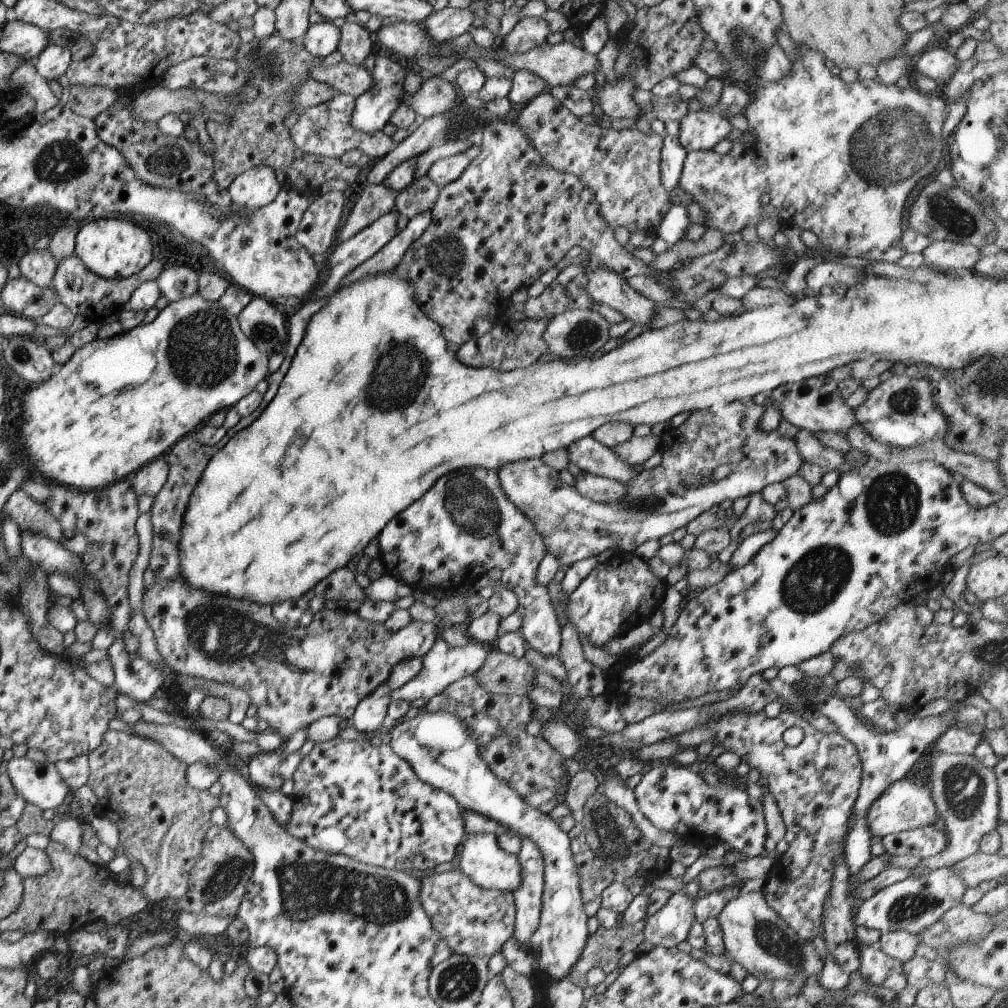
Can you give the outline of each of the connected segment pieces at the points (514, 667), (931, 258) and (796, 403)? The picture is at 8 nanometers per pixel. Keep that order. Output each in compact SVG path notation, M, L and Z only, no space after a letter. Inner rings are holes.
M492 647L487 658L485 658L485 662L481 664L481 668L475 670L473 677L477 679L478 686L491 694L523 696L529 692L535 674L535 670L524 661L524 657L515 658Z
M930 241L929 246L920 252L924 263L933 268L972 270L982 256L973 245L945 241Z
M828 375L811 377L807 380L801 380L801 382L779 385L767 394L756 394L752 398L752 401L764 409L775 404L779 408L780 420L785 420L785 422L796 426L798 429L805 429L811 433L821 431L843 433L856 423L855 416L853 416L854 410L851 410L841 400L835 382Z

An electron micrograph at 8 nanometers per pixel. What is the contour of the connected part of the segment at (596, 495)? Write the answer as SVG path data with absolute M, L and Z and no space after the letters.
M579 472L573 476L573 482L573 488L581 496L591 498L597 503L615 502L625 492L621 482L605 476L595 476L591 472Z

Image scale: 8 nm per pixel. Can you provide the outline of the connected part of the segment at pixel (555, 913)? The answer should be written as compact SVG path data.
M423 710L414 718L405 719L391 727L391 750L409 764L421 782L447 792L462 810L471 810L481 816L497 820L511 833L533 840L543 858L543 892L536 938L539 944L538 969L552 980L563 979L581 954L587 942L586 914L579 892L580 878L572 859L570 840L566 832L547 814L527 806L511 786L499 780L481 760L477 745L471 738L471 729L448 710Z

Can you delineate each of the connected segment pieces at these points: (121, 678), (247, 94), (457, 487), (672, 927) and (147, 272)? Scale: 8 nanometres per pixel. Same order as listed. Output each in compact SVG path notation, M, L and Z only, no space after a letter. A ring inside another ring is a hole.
M117 638L109 652L112 669L114 672L114 684L117 694L126 695L142 706L151 697L159 694L159 686L163 682L161 668L155 668L151 662L143 658L121 652L121 640ZM125 658L125 662L123 662Z
M273 33L267 38L255 38L249 42L241 41L236 56L231 60L236 61L242 71L249 71L249 80L245 86L240 87L237 91L237 112L229 115L229 124L209 124L206 131L209 140L213 144L213 152L211 158L213 162L213 180L221 191L225 191L233 182L233 179L239 173L245 172L247 169L265 165L273 170L286 169L292 180L297 184L298 190L309 190L312 194L316 194L323 182L333 178L342 179L346 186L351 186L355 180L355 176L359 173L359 166L345 166L341 160L335 157L316 157L301 152L291 141L287 140L287 130L283 126L283 118L293 109L291 106L291 96L295 94L297 86L307 79L307 72L314 65L334 65L342 61L342 56L337 50L333 50L331 54L323 57L314 57L313 63L303 60L295 60L292 54L297 50L301 50L301 45L296 42L287 42L283 38L279 38Z
M462 468L448 472L435 480L431 488L415 502L407 505L394 516L377 535L383 574L406 584L412 590L435 592L455 591L461 586L472 587L476 580L487 574L491 568L499 568L499 585L514 592L517 598L517 612L521 616L520 633L526 644L545 656L558 654L560 627L555 610L551 606L546 587L535 582L535 570L546 554L541 536L529 524L526 516L511 504L499 486L496 471L484 468Z
M685 886L673 893L663 908L645 918L643 938L654 947L675 947L687 938L689 928L695 922L693 898L685 896Z
M75 255L65 258L56 264L56 269L52 278L51 288L55 292L58 300L63 303L74 315L83 316L88 322L97 323L105 312L111 309L122 309L129 300L131 293L139 284L145 281L153 281L161 274L163 264L155 259L153 255L151 262L148 262L137 274L124 279L106 279L95 276L89 272L79 258Z

